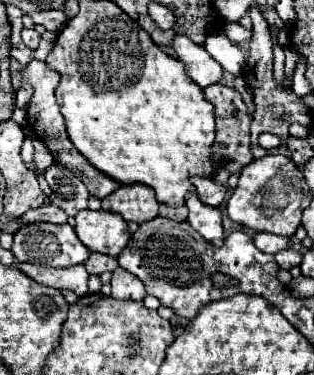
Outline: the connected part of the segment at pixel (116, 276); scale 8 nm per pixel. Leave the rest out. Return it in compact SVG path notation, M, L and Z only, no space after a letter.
M125 269L113 271L111 279L111 295L115 299L131 299L131 301L143 301L145 299L145 287L141 287L139 279L135 275L129 275Z

